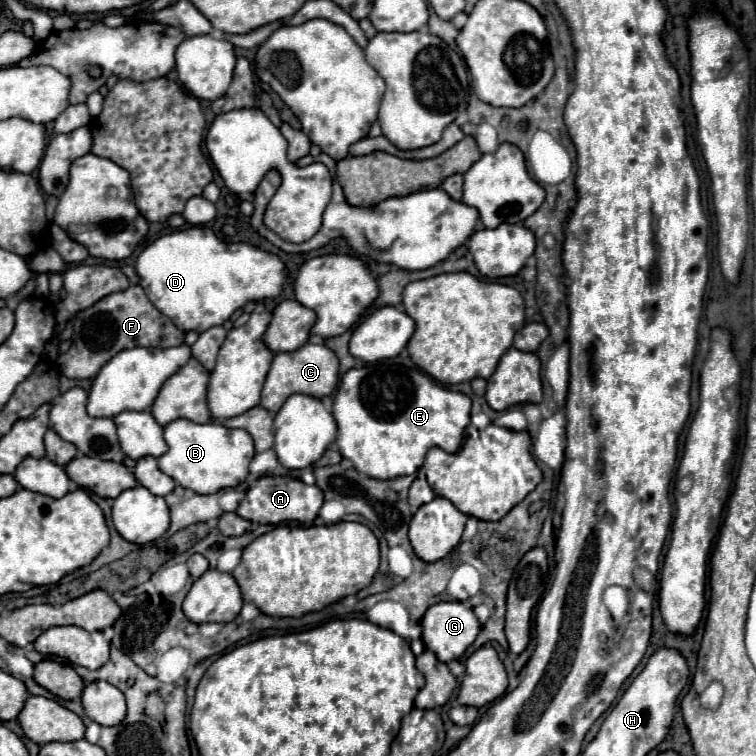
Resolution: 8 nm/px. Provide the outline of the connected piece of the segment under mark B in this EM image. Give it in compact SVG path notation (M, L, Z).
M175 419L163 427L163 437L169 451L157 459L157 465L185 489L193 489L199 495L209 495L219 489L237 487L249 475L249 463L255 449L253 439L245 429L227 429L217 421L199 425L193 421Z

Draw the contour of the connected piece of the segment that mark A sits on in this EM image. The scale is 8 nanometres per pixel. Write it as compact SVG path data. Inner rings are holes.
M261 477L257 485L249 489L245 499L239 503L237 515L261 525L277 525L283 521L299 521L311 525L323 505L323 491L317 485L305 485L299 479L291 477Z

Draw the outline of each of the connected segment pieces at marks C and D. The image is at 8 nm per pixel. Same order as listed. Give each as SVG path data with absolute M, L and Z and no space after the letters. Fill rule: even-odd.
M305 343L303 347L299 347L297 351L291 353L275 353L271 369L267 373L263 391L261 391L261 407L267 409L269 413L277 413L277 409L281 409L281 405L285 403L285 399L293 393L309 393L317 399L331 395L333 389L337 387L335 383L339 381L339 361L337 355L327 349L325 345L313 345L313 343Z
M189 227L169 235L161 235L157 241L141 251L135 261L135 271L139 277L139 285L143 287L149 301L183 333L203 333L215 325L223 325L233 315L233 311L243 307L247 301L277 297L285 281L285 267L277 255L269 255L247 243L225 243L217 239L217 235L209 227Z

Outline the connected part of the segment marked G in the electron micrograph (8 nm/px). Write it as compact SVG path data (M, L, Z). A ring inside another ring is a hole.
M443 601L443 603L431 605L421 619L421 627L423 627L425 647L429 651L433 651L437 655L437 659L443 663L459 659L481 631L481 625L479 625L473 609L461 601Z

